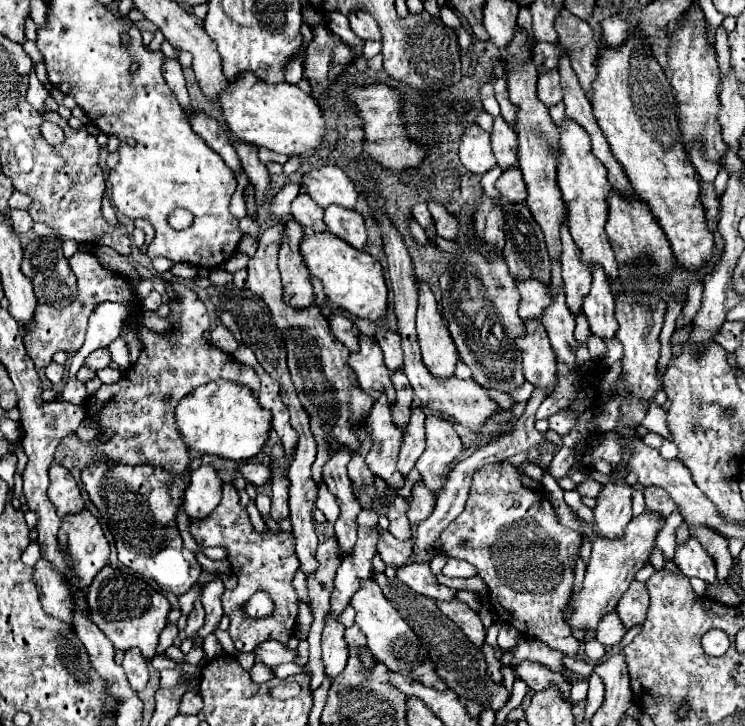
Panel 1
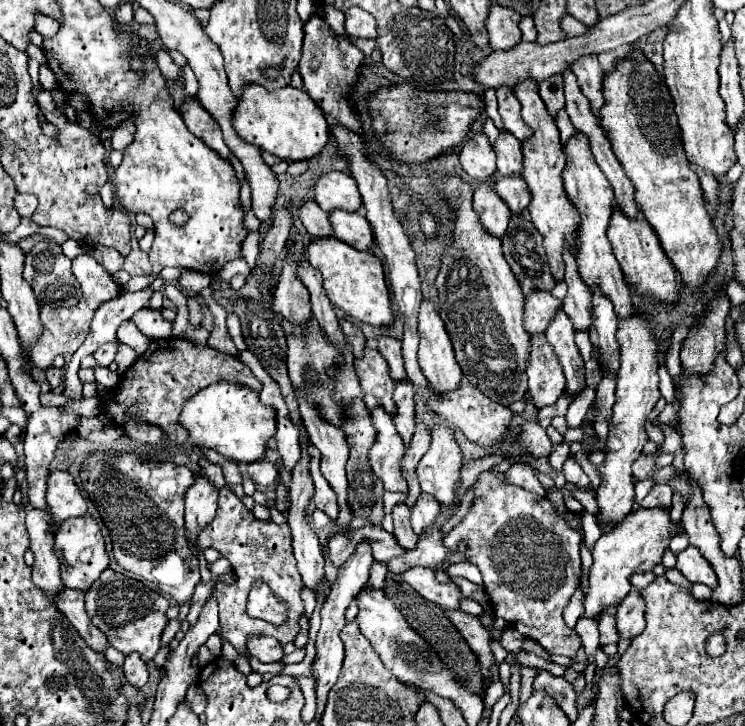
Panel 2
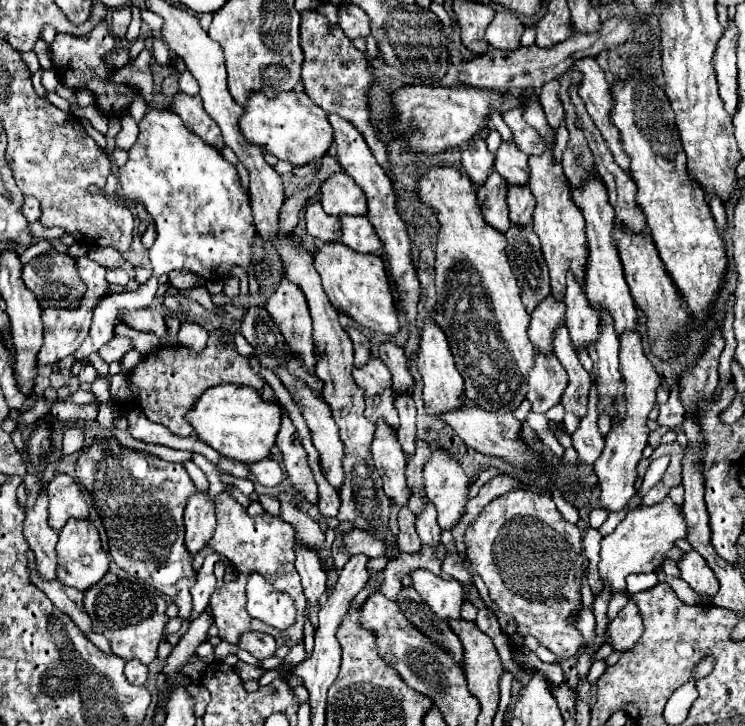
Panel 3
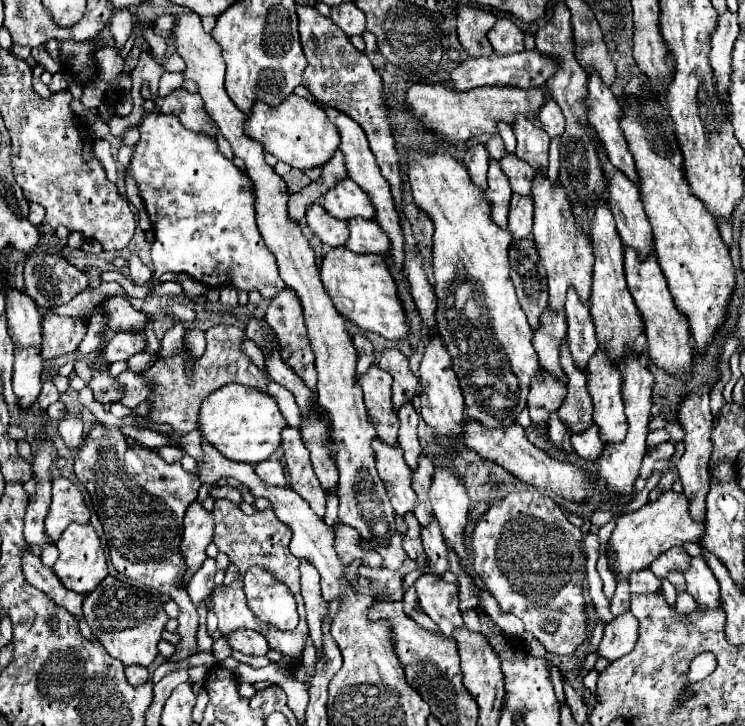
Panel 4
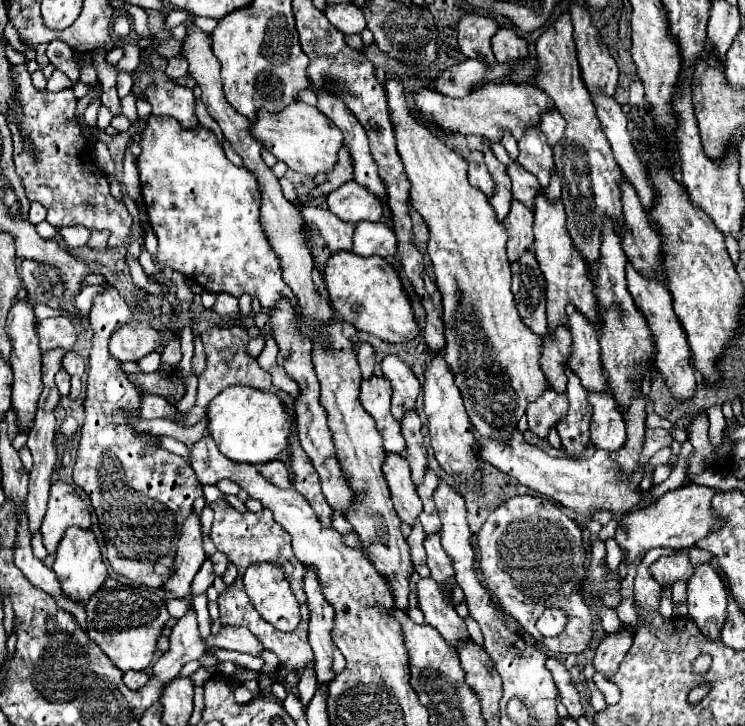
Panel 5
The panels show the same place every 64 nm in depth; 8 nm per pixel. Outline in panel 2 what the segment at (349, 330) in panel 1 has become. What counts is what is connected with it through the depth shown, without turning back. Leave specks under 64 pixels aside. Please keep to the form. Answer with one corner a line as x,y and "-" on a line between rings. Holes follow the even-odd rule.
340,320
340,330
344,332
344,338
348,340
348,344
350,344
354,356
360,358
360,356
362,356
362,350
364,350
364,344
366,344
366,338
364,338
364,334
360,332
360,328
354,326
354,324
348,322
348,320

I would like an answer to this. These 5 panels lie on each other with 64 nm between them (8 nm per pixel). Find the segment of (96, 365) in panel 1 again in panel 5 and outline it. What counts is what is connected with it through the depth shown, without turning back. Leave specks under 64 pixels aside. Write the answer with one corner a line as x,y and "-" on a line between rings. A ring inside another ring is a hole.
130,322
112,334
108,350
112,352
112,358
118,362
126,360
136,362
142,356
154,352
158,346
160,346
160,336
156,328
146,326
142,322

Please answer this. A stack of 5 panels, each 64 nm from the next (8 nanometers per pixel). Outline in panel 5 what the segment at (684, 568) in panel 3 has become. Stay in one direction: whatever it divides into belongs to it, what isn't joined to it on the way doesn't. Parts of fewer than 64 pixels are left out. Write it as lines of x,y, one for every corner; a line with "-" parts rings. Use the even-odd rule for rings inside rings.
698,564
694,568
692,580
688,580
688,614
696,620
698,628
708,636
708,638
718,638
720,630
726,620
726,590
720,580
720,576
714,572
710,564

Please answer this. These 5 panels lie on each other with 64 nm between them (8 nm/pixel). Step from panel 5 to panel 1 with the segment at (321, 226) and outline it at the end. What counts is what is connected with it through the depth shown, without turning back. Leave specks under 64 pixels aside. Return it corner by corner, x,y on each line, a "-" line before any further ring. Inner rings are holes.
298,194
296,196
296,200
292,202
292,214
304,228
310,228
314,232
324,232
326,230
326,224
322,222
324,210
308,194

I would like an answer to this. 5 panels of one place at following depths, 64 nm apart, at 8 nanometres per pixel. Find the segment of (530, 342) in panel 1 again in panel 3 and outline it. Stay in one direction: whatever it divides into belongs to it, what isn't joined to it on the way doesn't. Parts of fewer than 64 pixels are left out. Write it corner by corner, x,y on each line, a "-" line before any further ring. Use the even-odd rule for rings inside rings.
536,350
534,368
528,376
528,400
534,412
546,412
554,404
560,402
560,396
568,384
568,376
564,368
560,368
560,360
556,354
544,354

